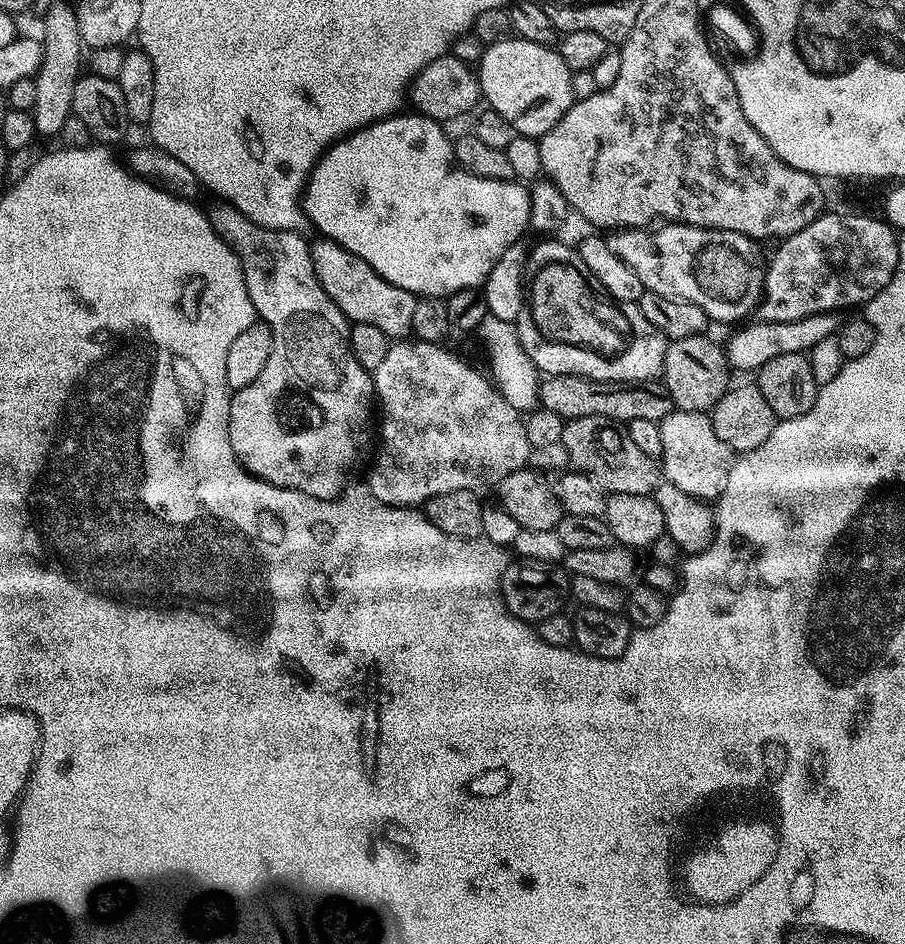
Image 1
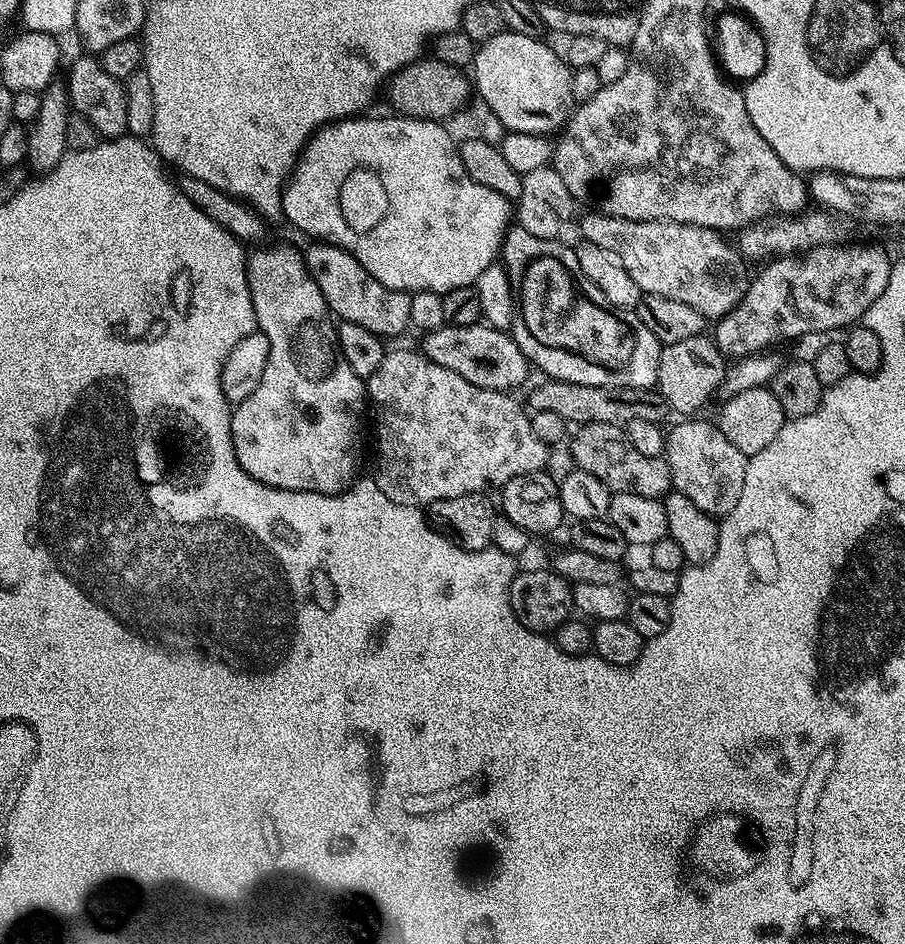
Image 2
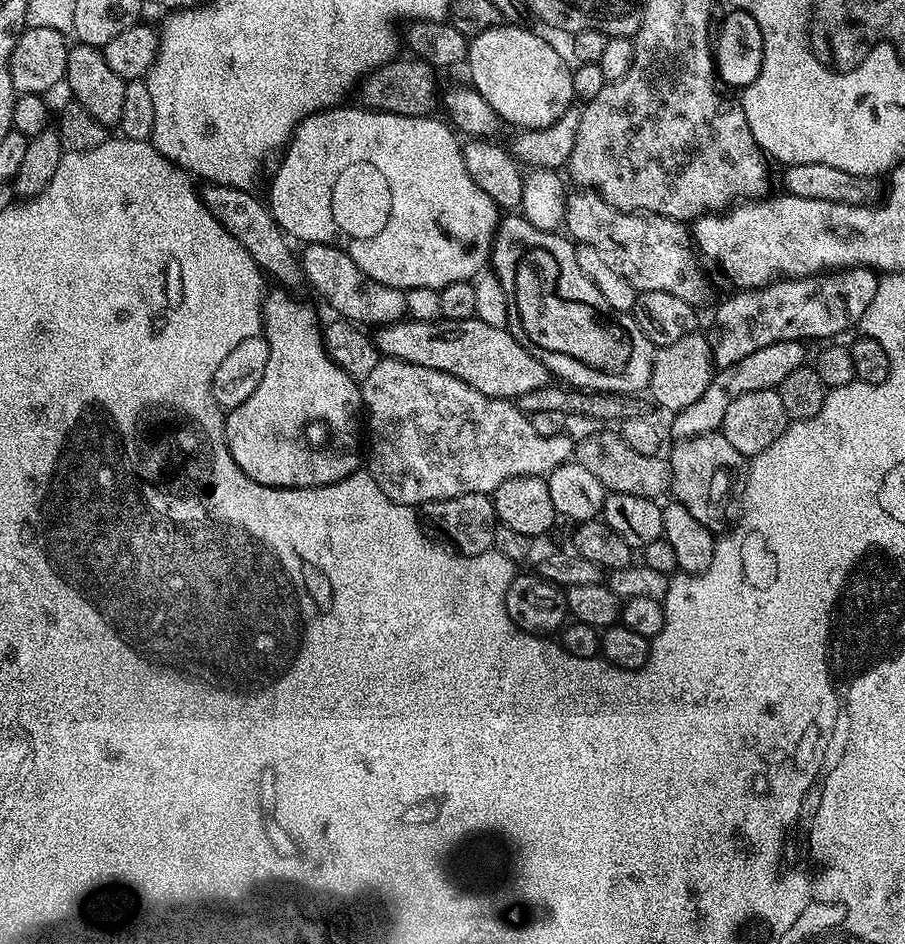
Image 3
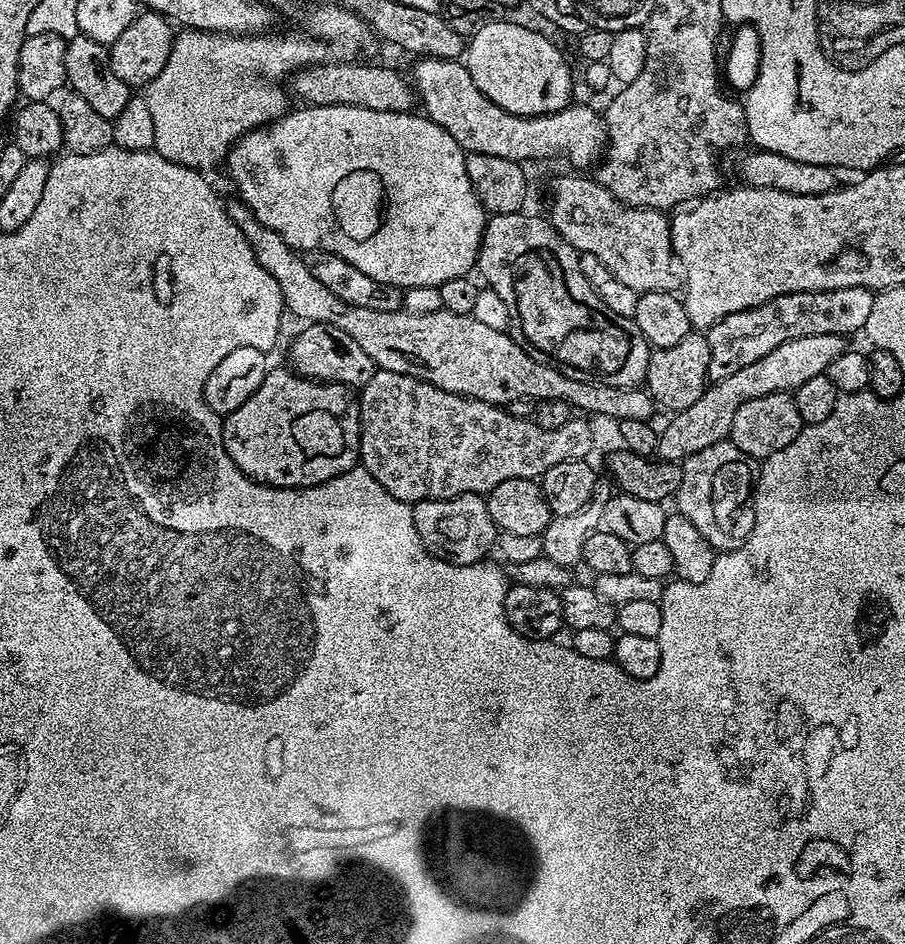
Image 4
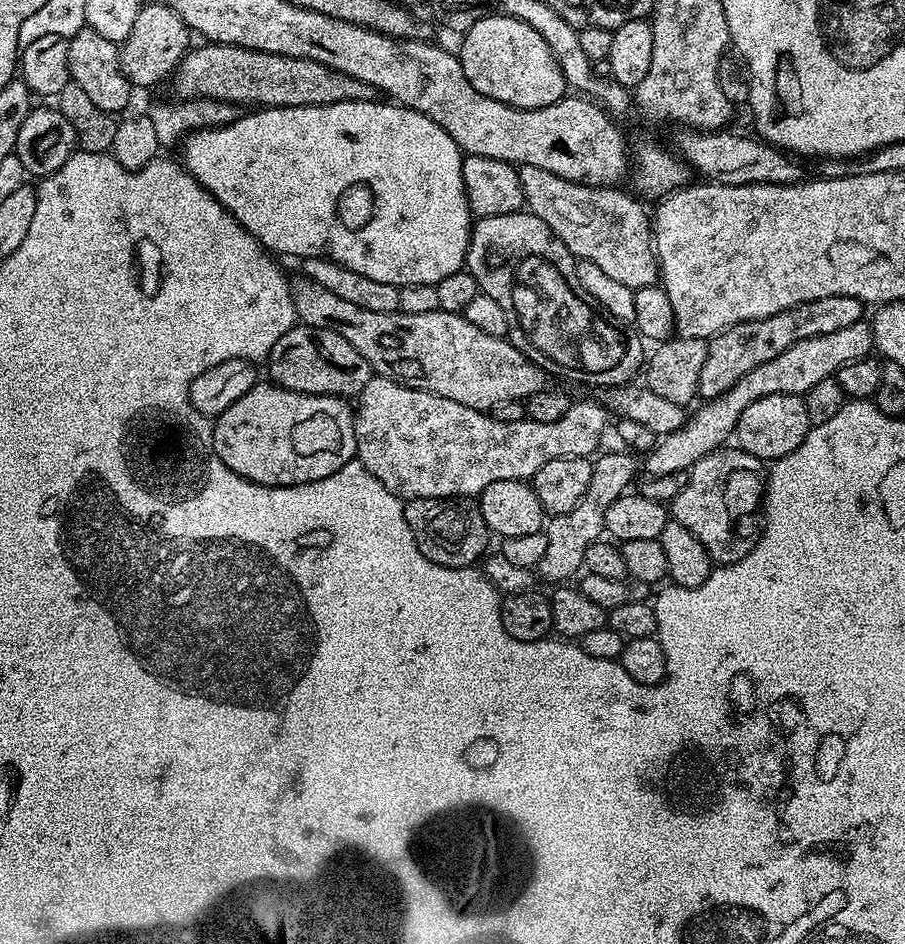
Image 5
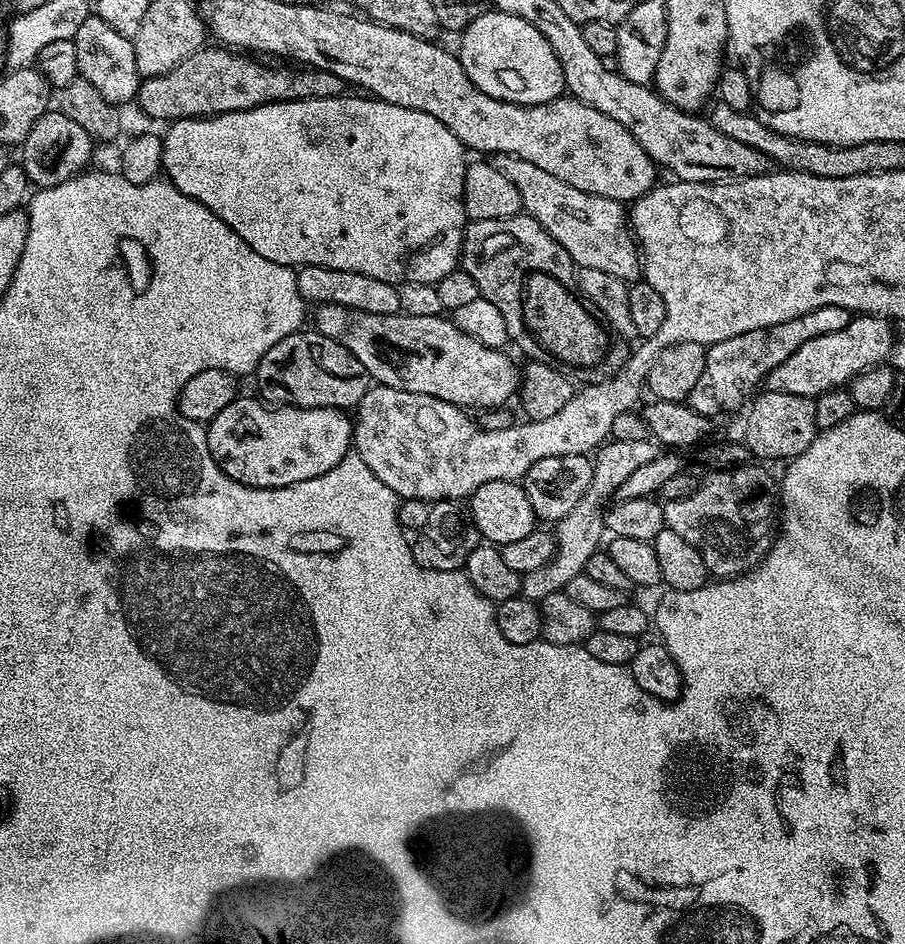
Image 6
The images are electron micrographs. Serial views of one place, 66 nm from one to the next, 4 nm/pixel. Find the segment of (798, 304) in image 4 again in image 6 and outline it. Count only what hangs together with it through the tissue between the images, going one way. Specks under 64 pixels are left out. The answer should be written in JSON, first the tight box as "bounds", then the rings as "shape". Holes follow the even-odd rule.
{"bounds":[686,304,853,418],"shape":[[[827,304],[818,310],[810,310],[810,314],[790,318],[790,322],[746,330],[746,334],[734,334],[734,338],[726,338],[726,342],[711,345],[706,351],[706,366],[694,390],[690,390],[686,403],[698,414],[709,418],[717,418],[723,412],[736,412],[740,407],[741,411],[757,395],[770,372],[786,358],[790,358],[790,354],[794,354],[802,342],[810,342],[810,338],[822,338],[822,334],[834,334],[843,330],[852,317],[853,313],[847,312],[842,306]]]}

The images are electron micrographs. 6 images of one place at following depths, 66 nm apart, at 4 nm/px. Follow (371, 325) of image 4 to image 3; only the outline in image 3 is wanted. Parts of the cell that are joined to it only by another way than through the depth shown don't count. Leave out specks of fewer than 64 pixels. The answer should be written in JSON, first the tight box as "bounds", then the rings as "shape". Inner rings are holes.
{"bounds":[199,183,550,400],"shape":[[[205,183],[203,187],[199,189],[200,199],[214,214],[217,222],[243,246],[247,259],[251,263],[253,260],[262,271],[270,272],[276,279],[281,280],[284,283],[281,285],[285,289],[296,290],[300,283],[302,285],[305,283],[299,255],[295,251],[292,253],[293,245],[289,237],[278,226],[267,203],[261,197],[259,200],[255,196],[255,191],[225,184]],[[411,318],[396,321],[395,324],[385,324],[377,327],[374,332],[376,347],[385,357],[402,362],[410,362],[414,366],[426,366],[430,370],[438,370],[474,386],[487,396],[499,400],[512,400],[526,394],[530,390],[547,388],[550,384],[548,368],[529,349],[520,343],[519,339],[508,328],[486,326],[486,322],[475,318],[470,320],[438,319],[430,322],[418,322]]]}

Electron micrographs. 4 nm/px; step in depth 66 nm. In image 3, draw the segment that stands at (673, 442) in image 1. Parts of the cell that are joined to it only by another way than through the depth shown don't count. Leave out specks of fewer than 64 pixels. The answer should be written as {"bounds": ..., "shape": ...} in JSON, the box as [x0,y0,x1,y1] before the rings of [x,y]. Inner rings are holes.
{"bounds":[670,431,746,534],"shape":[[[719,431],[708,432],[705,436],[695,436],[689,440],[676,440],[673,443],[672,456],[670,463],[672,465],[672,487],[671,495],[702,526],[709,528],[716,534],[721,531],[720,527],[728,520],[728,511],[732,508],[732,503],[742,492],[742,485],[746,479],[746,457]]]}

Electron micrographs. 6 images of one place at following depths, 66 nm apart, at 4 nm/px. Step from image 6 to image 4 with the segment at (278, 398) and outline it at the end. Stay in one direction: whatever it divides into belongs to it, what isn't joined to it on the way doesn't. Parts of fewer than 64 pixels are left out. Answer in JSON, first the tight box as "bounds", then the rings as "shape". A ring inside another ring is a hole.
{"bounds":[288,323,378,390],"shape":[[[305,323],[304,328],[292,340],[292,349],[288,356],[292,359],[290,363],[291,371],[299,376],[305,376],[309,380],[319,380],[330,384],[343,384],[346,388],[359,390],[364,387],[370,378],[378,371],[376,363],[354,342],[346,330],[340,330],[338,326],[329,324],[309,324]]]}

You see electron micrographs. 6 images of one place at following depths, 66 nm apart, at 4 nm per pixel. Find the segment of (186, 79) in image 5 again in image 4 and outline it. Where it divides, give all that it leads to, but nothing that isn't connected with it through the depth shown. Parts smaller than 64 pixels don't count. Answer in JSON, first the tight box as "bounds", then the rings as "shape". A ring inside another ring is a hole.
{"bounds":[290,62,418,112],"shape":[[[317,62],[296,69],[290,80],[291,95],[308,106],[341,104],[383,112],[412,112],[417,107],[418,97],[413,81],[405,73],[404,77],[398,69],[383,68],[380,64],[352,63],[356,62]]]}

